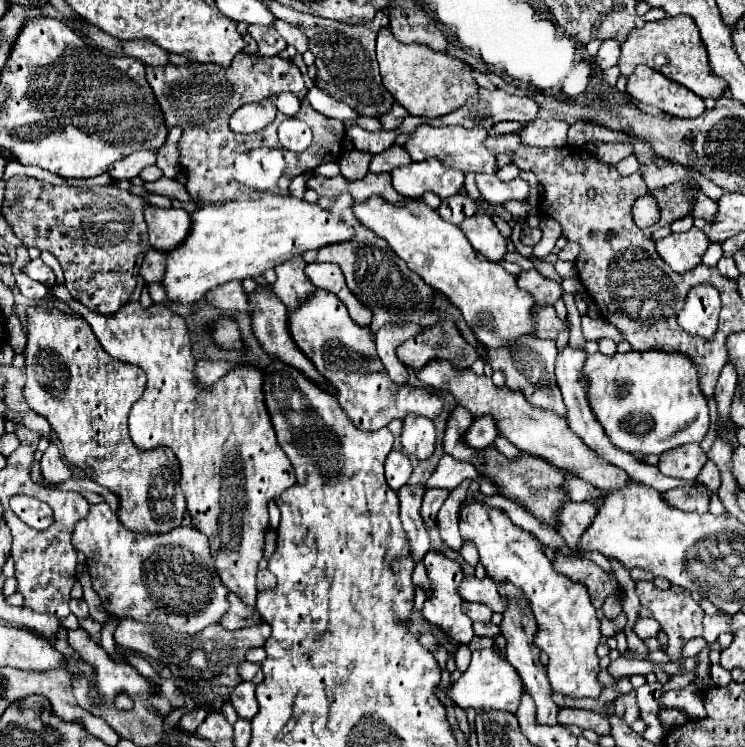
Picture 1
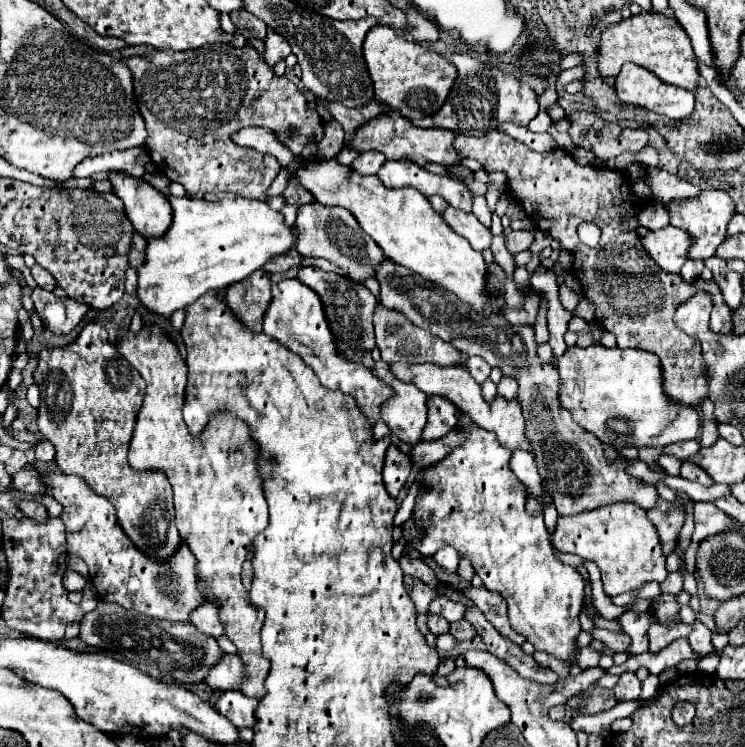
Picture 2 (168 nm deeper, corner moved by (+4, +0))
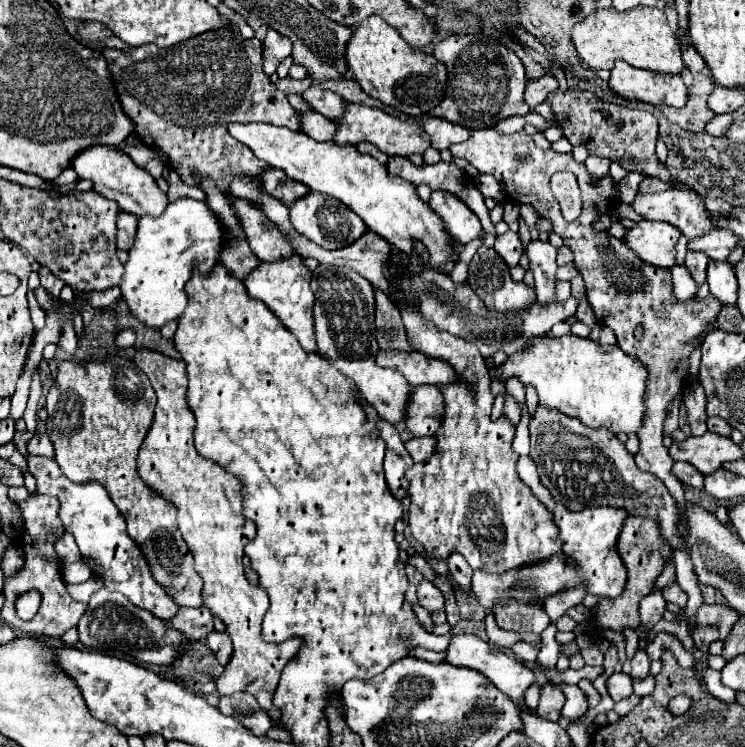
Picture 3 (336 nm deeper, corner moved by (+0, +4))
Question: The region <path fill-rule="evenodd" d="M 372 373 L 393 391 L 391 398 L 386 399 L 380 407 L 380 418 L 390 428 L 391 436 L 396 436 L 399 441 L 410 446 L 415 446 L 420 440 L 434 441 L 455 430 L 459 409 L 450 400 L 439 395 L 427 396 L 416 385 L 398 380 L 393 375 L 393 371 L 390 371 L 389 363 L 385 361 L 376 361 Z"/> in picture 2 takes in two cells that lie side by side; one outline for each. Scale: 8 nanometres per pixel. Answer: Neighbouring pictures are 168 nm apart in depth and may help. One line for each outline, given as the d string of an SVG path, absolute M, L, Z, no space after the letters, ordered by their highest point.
M376 361L372 373L393 391L380 407L381 420L390 428L391 436L415 446L427 423L427 395L416 385L398 380L385 361Z
M427 396L427 423L421 440L434 441L455 430L459 409L450 400L439 396Z

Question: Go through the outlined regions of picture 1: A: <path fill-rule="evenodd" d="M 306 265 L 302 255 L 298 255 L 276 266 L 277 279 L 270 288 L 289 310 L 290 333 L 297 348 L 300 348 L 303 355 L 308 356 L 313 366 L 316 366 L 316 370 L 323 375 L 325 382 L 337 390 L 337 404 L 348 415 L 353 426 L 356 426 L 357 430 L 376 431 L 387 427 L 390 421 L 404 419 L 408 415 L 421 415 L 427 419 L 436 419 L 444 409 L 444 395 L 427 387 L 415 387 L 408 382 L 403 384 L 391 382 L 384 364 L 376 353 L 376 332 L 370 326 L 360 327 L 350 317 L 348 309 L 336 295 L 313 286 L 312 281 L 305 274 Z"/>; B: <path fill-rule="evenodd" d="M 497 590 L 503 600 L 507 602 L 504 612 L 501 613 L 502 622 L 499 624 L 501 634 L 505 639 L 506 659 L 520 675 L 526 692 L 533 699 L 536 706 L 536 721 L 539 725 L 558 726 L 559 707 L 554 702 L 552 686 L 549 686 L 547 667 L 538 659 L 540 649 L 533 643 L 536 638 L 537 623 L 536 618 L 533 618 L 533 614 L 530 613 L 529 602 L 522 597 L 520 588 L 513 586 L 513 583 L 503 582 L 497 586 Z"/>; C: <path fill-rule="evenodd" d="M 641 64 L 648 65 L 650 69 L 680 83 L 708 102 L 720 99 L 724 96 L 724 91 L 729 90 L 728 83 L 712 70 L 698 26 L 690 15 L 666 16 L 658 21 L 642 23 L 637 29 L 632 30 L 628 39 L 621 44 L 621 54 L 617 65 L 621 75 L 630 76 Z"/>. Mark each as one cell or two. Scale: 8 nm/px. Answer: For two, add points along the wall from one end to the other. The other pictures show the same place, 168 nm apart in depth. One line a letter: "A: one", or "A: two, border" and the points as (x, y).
A: two, border (317, 288), (307, 299), (289, 312)
B: one
C: one

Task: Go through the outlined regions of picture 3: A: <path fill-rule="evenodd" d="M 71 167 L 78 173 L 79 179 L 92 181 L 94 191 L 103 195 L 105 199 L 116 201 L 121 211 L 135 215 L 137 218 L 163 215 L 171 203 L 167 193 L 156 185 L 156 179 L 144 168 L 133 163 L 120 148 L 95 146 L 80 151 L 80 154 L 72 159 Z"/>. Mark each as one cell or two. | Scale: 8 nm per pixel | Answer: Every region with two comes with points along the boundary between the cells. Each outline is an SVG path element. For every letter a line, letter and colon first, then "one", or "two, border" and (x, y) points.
A: one

